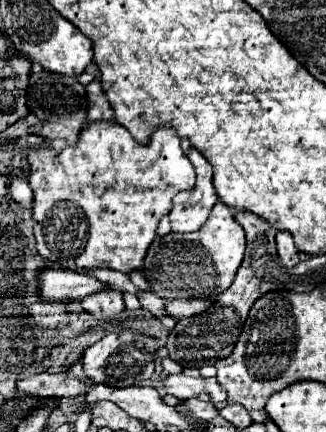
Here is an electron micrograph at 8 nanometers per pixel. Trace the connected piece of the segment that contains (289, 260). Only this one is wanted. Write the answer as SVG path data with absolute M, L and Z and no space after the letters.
M278 232L278 234L276 234L276 244L278 244L280 262L282 262L286 268L294 268L294 266L300 262L300 256L298 256L298 250L296 250L296 246L294 246L292 236L286 234L286 232Z

